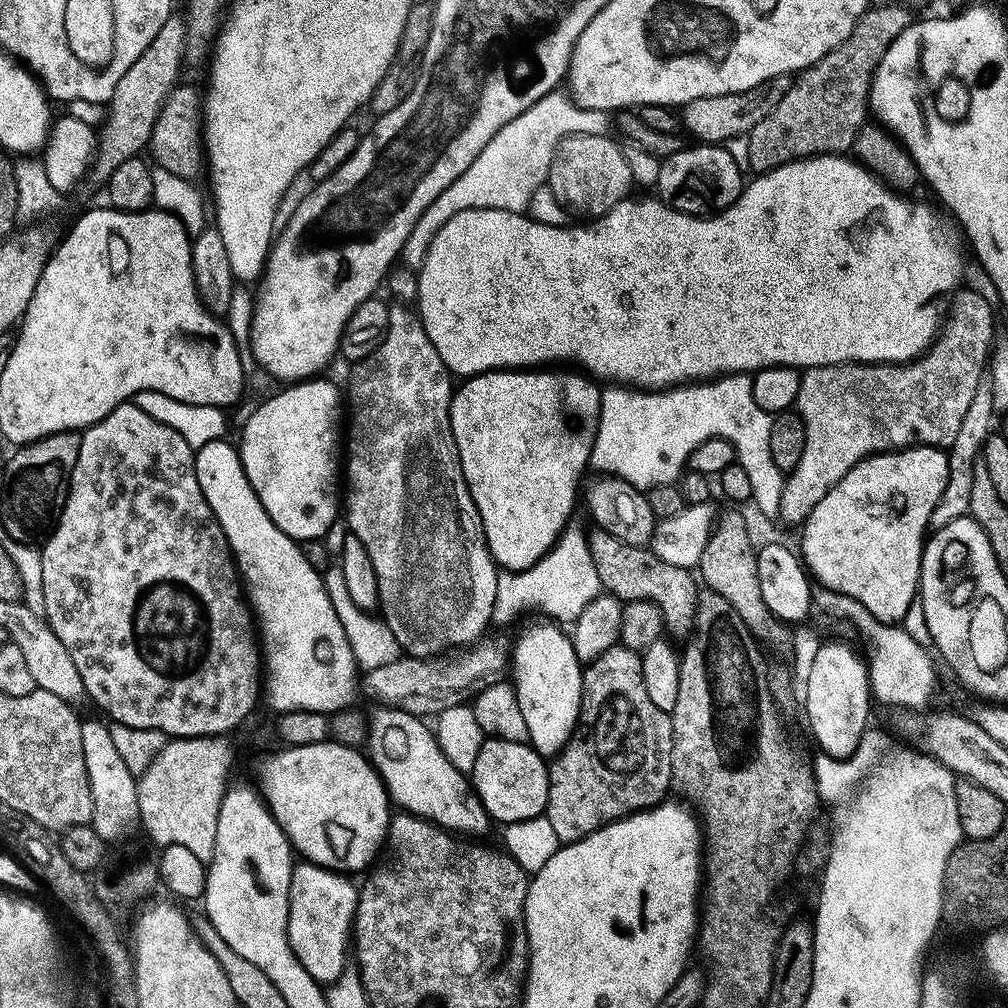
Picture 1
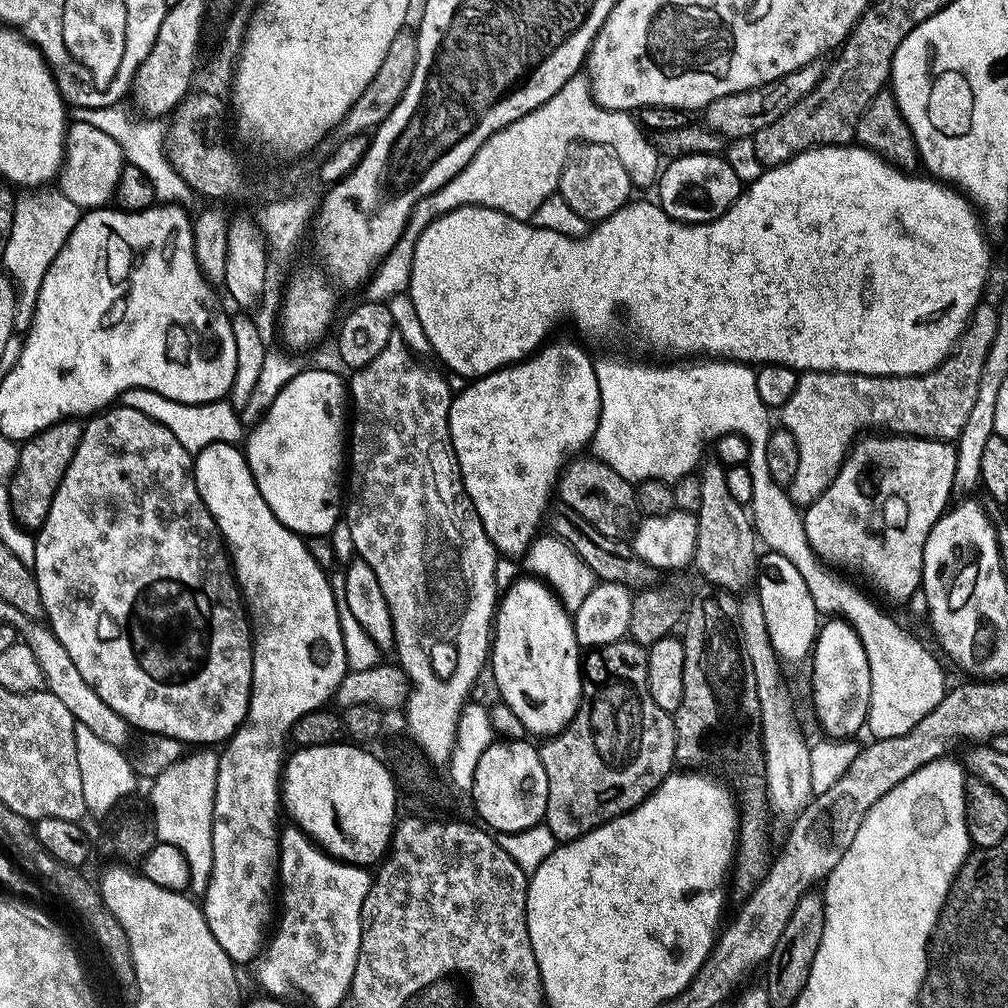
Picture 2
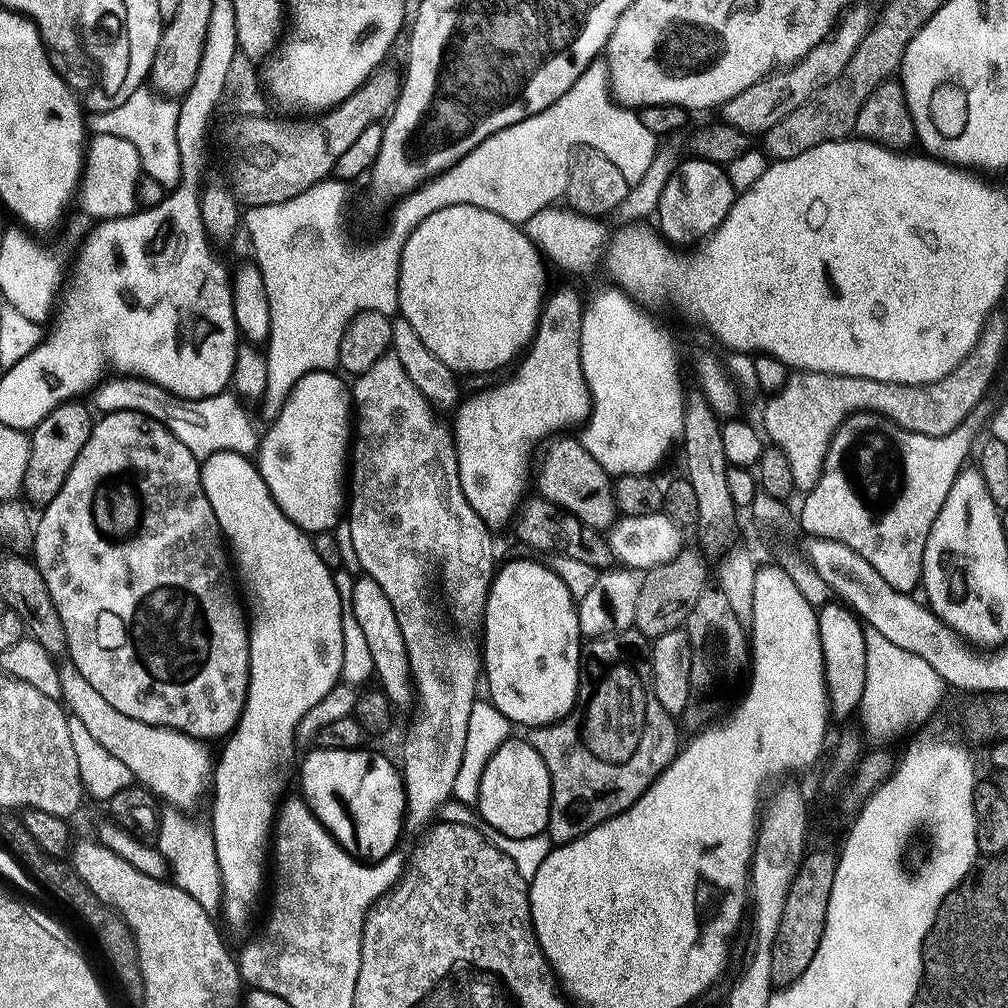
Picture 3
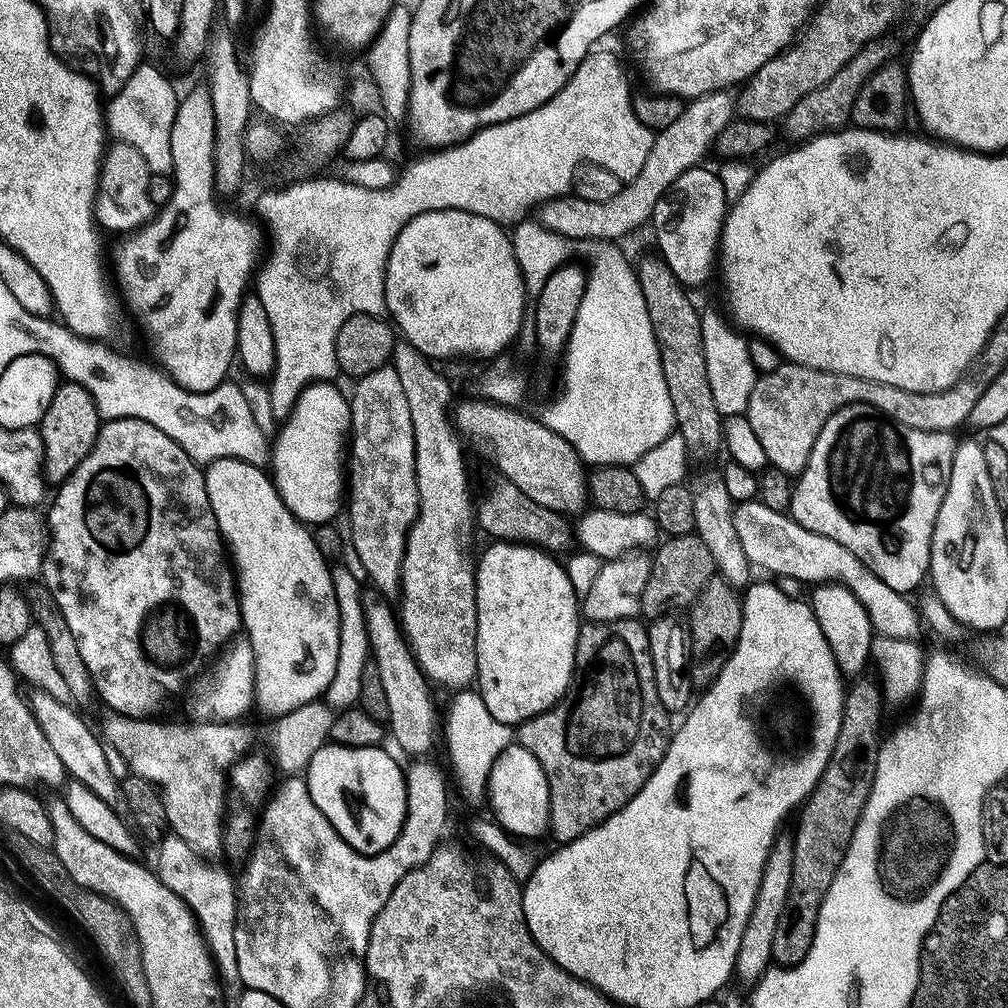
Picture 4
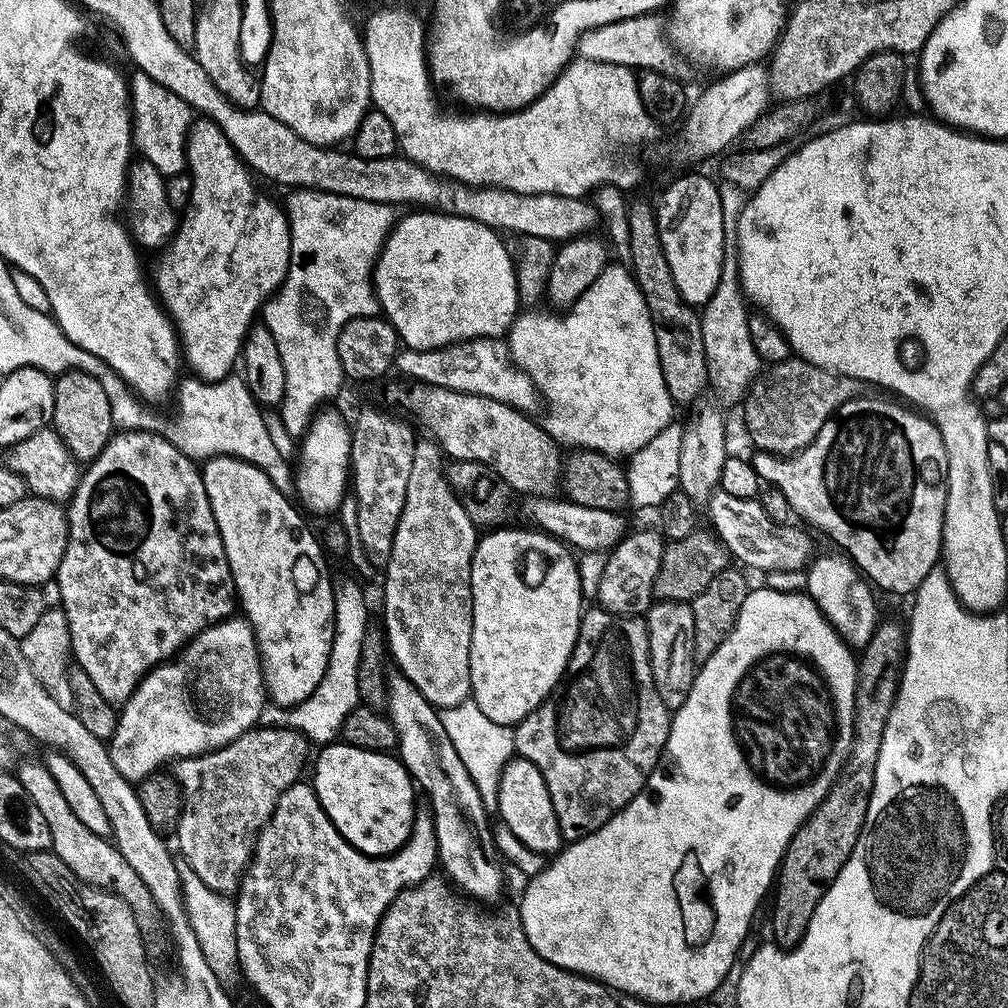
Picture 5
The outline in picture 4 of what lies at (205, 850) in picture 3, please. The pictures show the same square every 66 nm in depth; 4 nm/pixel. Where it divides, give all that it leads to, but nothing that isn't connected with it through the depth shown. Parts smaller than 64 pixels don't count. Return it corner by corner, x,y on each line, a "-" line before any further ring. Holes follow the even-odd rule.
168,834
160,842
158,850
160,881
186,901
188,908
195,914
197,924
208,944
208,951
216,963
223,993
232,997
232,1000
238,1000
243,995
245,987
239,974
237,946
234,941
236,925
239,923
236,886
233,886
231,878
226,873
208,866
209,863
180,836

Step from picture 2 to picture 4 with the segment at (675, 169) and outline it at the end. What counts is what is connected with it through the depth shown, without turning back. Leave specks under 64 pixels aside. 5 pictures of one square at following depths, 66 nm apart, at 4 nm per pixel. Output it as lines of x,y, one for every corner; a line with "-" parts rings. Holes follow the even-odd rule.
697,166
686,170
686,174
677,178
664,195
664,199
658,202
658,206
654,206
650,221
650,228
656,231
659,255
663,256
670,270
674,270
680,283
689,289
706,283
714,276
720,235
730,207
730,201
717,173
712,168
710,170
704,167

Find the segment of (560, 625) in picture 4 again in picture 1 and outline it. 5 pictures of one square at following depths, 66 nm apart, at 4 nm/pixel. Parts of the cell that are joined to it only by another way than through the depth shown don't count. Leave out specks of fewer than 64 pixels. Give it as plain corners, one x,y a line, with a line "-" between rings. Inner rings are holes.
552,622
532,624
510,648
510,680
516,689
516,705
526,722
528,743
545,758
555,757
564,743
572,737
576,721
580,718
580,691
584,685
582,661
574,654
569,633

